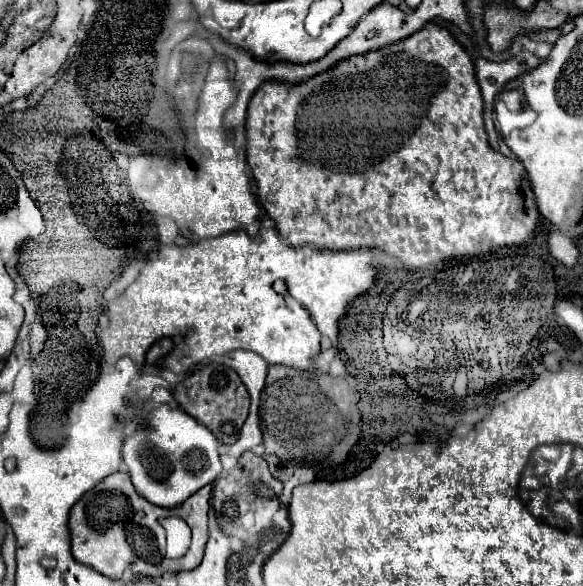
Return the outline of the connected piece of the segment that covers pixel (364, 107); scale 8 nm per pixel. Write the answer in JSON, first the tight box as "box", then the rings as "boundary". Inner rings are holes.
{"box":[245,24,539,270],"boundary":[[[427,24],[417,34],[393,46],[385,46],[381,50],[373,50],[363,56],[345,58],[337,66],[333,66],[329,72],[317,74],[315,78],[309,78],[307,82],[301,82],[295,86],[285,84],[285,82],[273,82],[273,80],[265,82],[249,102],[245,126],[247,126],[247,164],[253,172],[259,204],[275,222],[279,236],[289,240],[291,246],[311,244],[315,248],[327,248],[327,250],[379,248],[379,250],[385,250],[389,256],[401,258],[405,268],[417,270],[417,268],[437,268],[443,260],[449,260],[453,256],[481,254],[481,252],[499,250],[503,246],[525,244],[535,234],[535,228],[539,224],[539,210],[537,210],[535,196],[531,192],[523,164],[501,156],[487,142],[487,134],[483,128],[483,98],[477,86],[473,58],[465,52],[465,48],[459,42],[455,42],[455,38],[445,28],[439,28],[435,24]],[[385,70],[391,72],[387,80],[385,80]],[[385,86],[391,92],[399,90],[399,94],[403,96],[397,96],[393,104],[391,100],[387,102],[383,96]],[[433,96],[439,96],[439,106],[435,106]]]}

